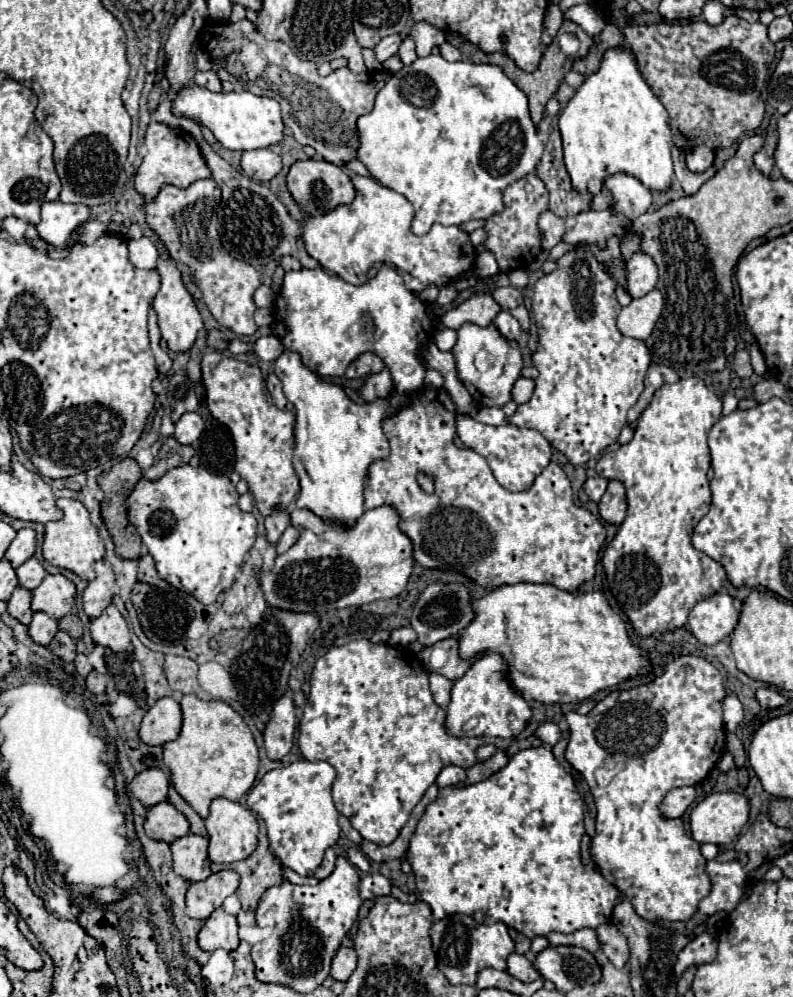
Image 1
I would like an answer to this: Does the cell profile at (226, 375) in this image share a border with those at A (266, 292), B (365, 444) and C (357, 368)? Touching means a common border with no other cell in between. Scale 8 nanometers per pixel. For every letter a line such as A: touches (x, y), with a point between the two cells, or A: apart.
A: apart
B: touches (292, 458)
C: apart

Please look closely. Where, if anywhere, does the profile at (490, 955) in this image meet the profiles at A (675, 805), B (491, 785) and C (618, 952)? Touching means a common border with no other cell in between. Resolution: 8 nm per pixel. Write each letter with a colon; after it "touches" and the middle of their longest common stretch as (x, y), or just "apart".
A: apart
B: touches (473, 919)
C: apart

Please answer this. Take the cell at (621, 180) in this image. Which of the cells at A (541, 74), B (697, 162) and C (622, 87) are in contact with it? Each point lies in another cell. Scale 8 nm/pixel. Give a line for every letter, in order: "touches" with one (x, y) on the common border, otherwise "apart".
A: apart
B: apart
C: touches (631, 176)

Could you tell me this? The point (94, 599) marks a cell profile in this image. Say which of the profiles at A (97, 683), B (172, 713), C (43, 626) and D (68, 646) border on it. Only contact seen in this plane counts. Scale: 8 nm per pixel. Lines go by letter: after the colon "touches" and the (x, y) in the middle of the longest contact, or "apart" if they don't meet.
A: apart
B: apart
C: apart
D: apart

